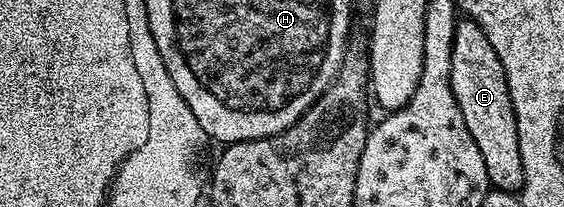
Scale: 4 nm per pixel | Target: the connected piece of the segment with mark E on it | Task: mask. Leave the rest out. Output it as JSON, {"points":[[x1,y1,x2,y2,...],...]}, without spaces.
{"points":[[470,16,460,17,455,23,449,84,453,88,457,108,461,108,461,116,465,116,465,128,469,128,469,136,473,136,473,141,481,152,481,160,485,160,488,183,497,190,518,191,523,185,521,144,517,144,517,122,513,112,513,100,509,100,509,84,505,80,505,68,501,68,501,56,497,56,493,44,489,44,489,36,481,32,479,25]]}

